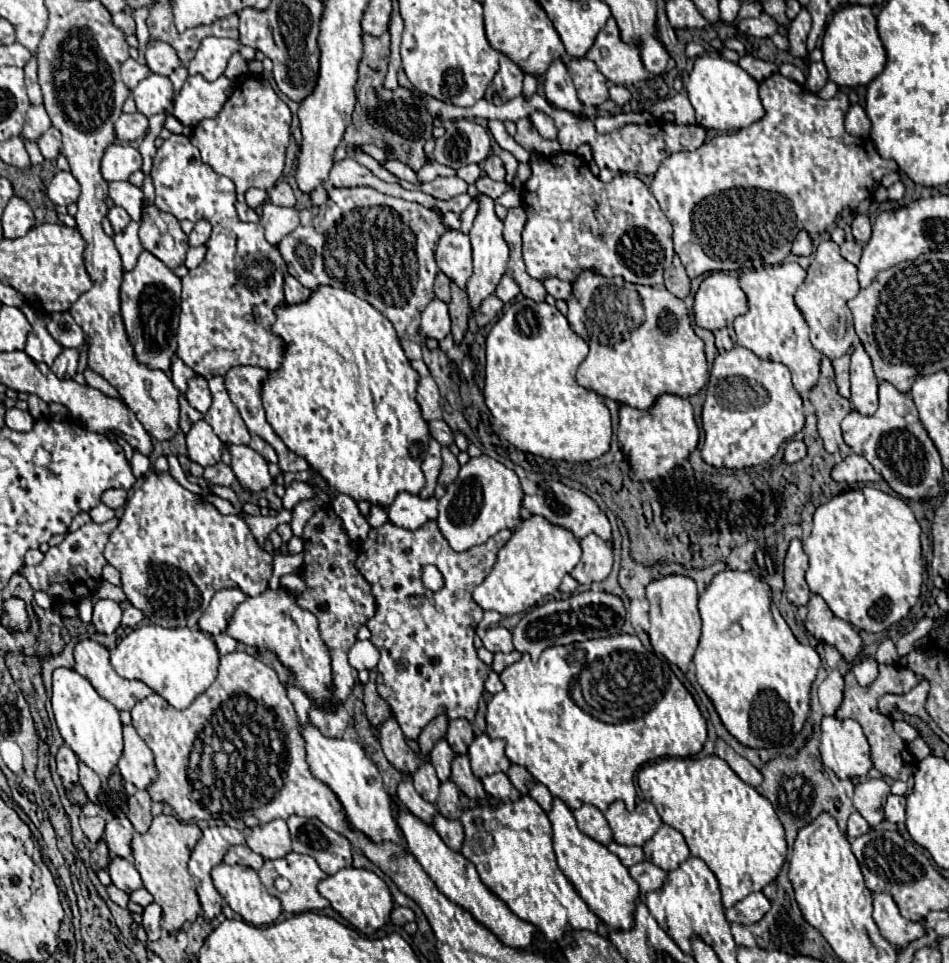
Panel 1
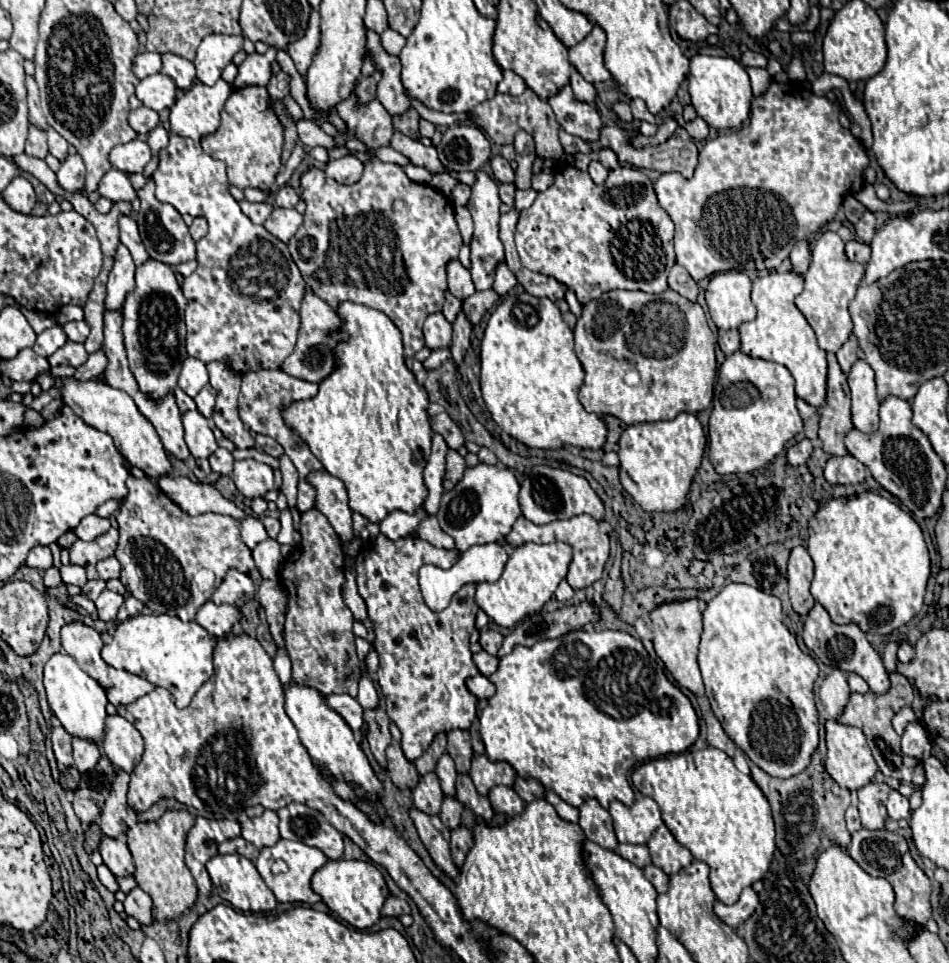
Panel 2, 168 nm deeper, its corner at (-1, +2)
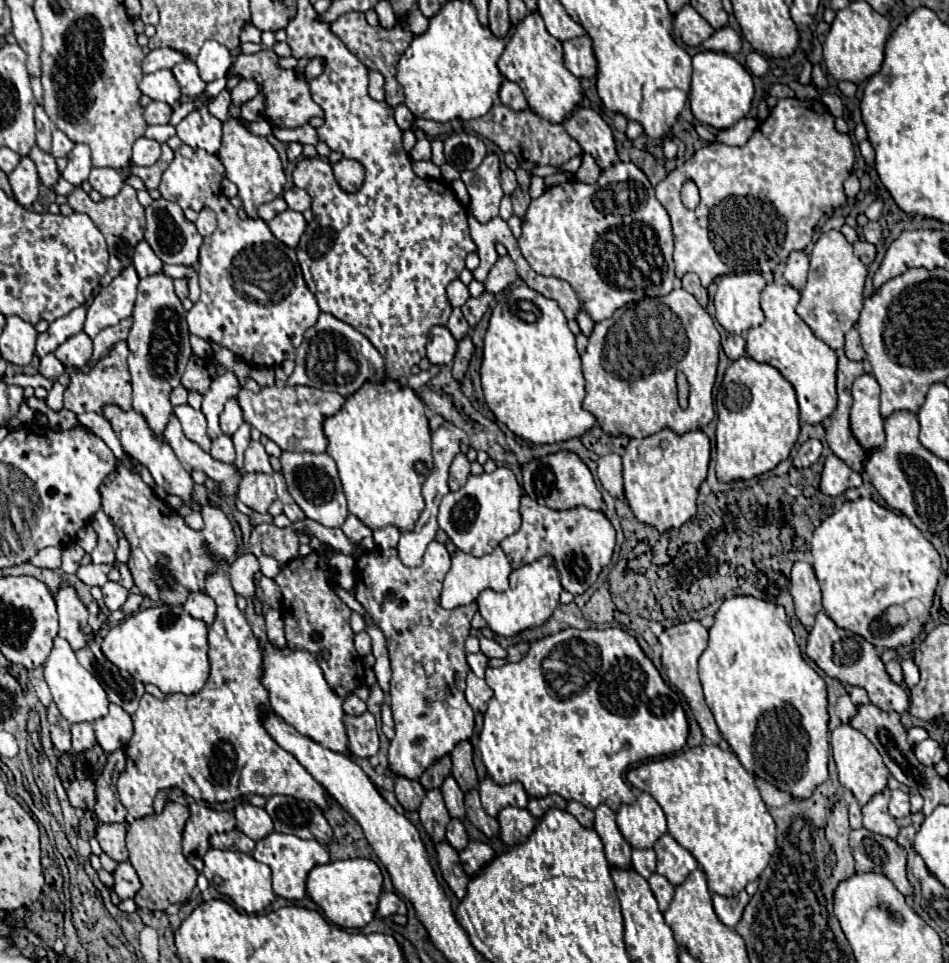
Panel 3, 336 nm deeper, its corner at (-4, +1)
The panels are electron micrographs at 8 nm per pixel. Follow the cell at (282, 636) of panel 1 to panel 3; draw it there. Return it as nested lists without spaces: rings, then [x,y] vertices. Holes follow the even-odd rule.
[[[193,592],[185,602],[185,612],[189,612],[193,618],[203,620],[207,626],[213,624],[213,616],[217,616],[217,606],[213,604],[213,598],[201,592]]]

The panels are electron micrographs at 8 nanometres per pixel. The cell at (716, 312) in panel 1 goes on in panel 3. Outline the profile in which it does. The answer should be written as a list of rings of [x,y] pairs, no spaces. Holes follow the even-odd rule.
[[[733,272],[719,278],[715,292],[717,322],[731,334],[743,334],[765,320],[759,306],[759,294],[765,286],[763,276],[756,272]]]

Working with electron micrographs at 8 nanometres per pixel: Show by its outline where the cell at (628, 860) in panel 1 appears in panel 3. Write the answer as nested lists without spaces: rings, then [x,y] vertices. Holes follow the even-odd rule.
[[[633,850],[631,866],[635,872],[639,872],[643,878],[649,878],[655,872],[655,850]]]

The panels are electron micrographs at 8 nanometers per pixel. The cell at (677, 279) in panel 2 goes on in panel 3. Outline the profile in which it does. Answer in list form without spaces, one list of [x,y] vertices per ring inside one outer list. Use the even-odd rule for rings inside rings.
[[[685,274],[685,276],[681,278],[681,286],[683,286],[689,294],[693,294],[695,300],[697,300],[703,308],[707,306],[707,290],[701,286],[697,274]]]

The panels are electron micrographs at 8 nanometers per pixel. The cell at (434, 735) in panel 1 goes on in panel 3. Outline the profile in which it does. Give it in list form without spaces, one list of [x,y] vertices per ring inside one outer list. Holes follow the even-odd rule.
[[[443,756],[441,760],[437,760],[435,764],[431,764],[431,766],[423,772],[423,776],[419,778],[419,782],[421,782],[421,786],[423,786],[425,790],[439,788],[439,786],[443,784],[445,776],[449,776],[449,774],[451,774],[451,758],[449,758],[449,756]]]

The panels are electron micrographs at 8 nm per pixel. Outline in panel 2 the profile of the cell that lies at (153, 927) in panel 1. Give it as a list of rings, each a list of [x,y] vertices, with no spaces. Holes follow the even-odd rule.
[[[134,887],[130,893],[126,893],[126,899],[124,899],[124,911],[132,917],[136,917],[142,925],[150,925],[152,923],[152,899],[140,889],[140,887]]]

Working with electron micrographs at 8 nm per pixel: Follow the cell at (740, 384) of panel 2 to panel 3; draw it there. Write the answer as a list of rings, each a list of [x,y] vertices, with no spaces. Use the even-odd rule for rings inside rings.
[[[741,356],[735,360],[723,378],[719,396],[717,396],[717,478],[721,482],[731,480],[747,480],[759,476],[763,472],[773,470],[779,462],[783,462],[799,436],[799,406],[795,398],[795,388],[789,380],[773,366],[755,362],[749,356]]]

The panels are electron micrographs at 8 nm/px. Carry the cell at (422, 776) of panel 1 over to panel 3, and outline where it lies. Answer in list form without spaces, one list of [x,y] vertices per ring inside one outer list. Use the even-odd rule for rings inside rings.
[[[439,788],[427,790],[425,800],[419,806],[419,816],[421,816],[421,824],[425,826],[425,830],[433,842],[439,842],[445,838],[445,826],[451,820],[451,816],[445,808]]]

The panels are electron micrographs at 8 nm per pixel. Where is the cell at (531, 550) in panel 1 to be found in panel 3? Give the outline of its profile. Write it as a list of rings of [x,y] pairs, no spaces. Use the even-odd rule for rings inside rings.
[[[541,556],[541,560],[535,560],[533,564],[523,564],[521,568],[513,570],[509,576],[509,590],[495,592],[495,590],[483,590],[477,598],[479,612],[489,624],[489,628],[499,636],[515,636],[517,632],[525,628],[541,626],[553,610],[559,606],[559,594],[563,586],[557,576],[557,568],[553,564],[551,556]]]

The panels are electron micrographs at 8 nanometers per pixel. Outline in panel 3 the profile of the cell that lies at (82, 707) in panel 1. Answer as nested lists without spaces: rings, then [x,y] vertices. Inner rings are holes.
[[[59,636],[55,638],[55,646],[43,668],[45,668],[45,680],[53,694],[53,702],[57,704],[61,716],[67,722],[71,722],[71,724],[73,722],[93,722],[93,720],[99,720],[101,716],[105,716],[107,706],[109,706],[107,694],[105,694],[103,686],[99,684],[99,680],[77,662],[75,652],[71,650],[67,640],[63,640]]]

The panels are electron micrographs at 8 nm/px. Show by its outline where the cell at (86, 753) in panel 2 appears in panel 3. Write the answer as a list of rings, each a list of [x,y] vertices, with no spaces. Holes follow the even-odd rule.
[[[89,722],[73,724],[73,726],[71,726],[71,734],[73,734],[73,752],[75,752],[75,754],[83,754],[83,752],[91,750],[91,748],[97,744],[93,726],[91,726]]]

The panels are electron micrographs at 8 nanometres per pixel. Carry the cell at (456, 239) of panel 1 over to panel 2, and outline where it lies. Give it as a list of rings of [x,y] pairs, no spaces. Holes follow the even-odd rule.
[[[450,261],[448,263],[448,291],[458,297],[460,301],[468,299],[472,293],[476,293],[474,289],[474,283],[470,279],[470,271],[464,269],[460,265],[460,261]]]

